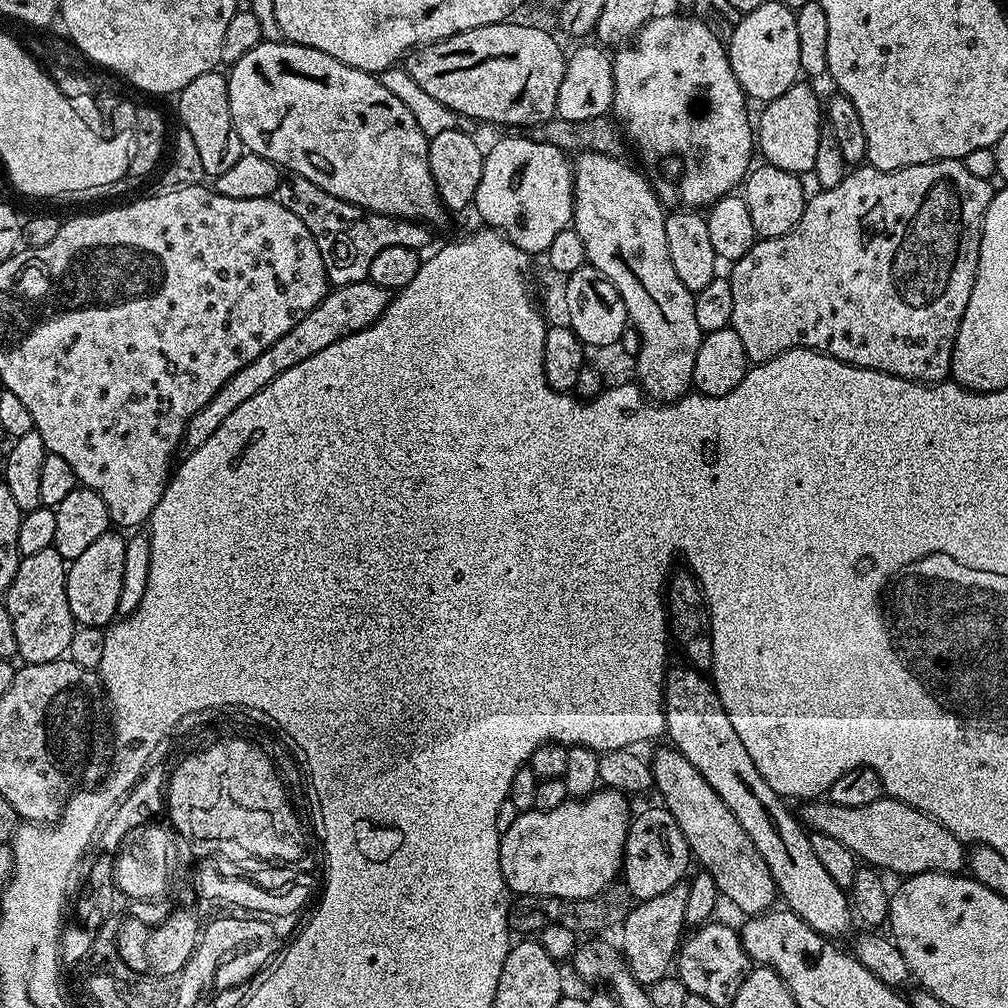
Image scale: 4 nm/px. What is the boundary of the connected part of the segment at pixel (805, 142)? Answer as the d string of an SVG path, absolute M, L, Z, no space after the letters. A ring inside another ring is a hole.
M797 82L778 98L767 101L758 116L758 127L754 136L758 141L758 152L767 163L797 174L811 173L814 158L818 155L818 142L822 131L822 100L808 82Z

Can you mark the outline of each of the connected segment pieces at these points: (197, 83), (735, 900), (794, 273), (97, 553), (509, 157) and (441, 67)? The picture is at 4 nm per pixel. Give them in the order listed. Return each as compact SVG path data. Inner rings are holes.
M220 70L198 74L198 78L194 78L194 82L190 82L190 86L183 88L175 97L175 100L176 112L180 115L179 127L184 128L194 137L194 146L197 148L202 161L202 170L205 177L215 178L226 174L226 170L230 170L230 166L234 166L234 162L238 162L238 158L243 156L246 151L230 114L227 75Z
M665 746L665 748L658 749L656 757L651 757L650 763L652 782L655 791L660 791L660 796L664 799L661 800L663 807L667 808L670 814L674 814L674 822L678 822L691 855L695 859L697 856L700 859L699 867L712 875L721 897L725 901L729 900L738 911L745 912L743 915L748 918L769 911L773 907L772 899L775 901L778 896L776 883L762 854L758 854L758 846L754 846L754 842L750 842L750 834L746 834L746 830L742 830L738 818L734 818L734 814L730 814L730 806L726 806L726 802L722 802L722 798L718 798L718 794L714 794L710 782L706 782L706 778L702 778L702 774L698 774L698 770L694 770L694 766L690 766L690 762L686 762L683 754L677 752L675 748Z
M936 160L933 164L915 164L898 170L883 172L871 166L856 166L833 188L820 188L817 196L807 197L802 218L786 234L757 239L756 245L742 259L731 265L730 279L734 290L734 314L731 327L742 341L753 365L765 364L770 358L795 348L809 348L825 352L847 364L888 372L907 380L919 380L921 384L939 384L949 379L952 370L952 351L966 306L970 302L970 290L974 290L976 267L980 257L980 231L984 215L992 201L993 187L987 180L974 178L958 160Z
M114 530L104 532L78 558L71 561L67 574L67 600L72 600L70 610L73 617L80 616L77 625L88 620L87 629L103 629L117 615L119 591L122 588L122 571L125 561L125 537ZM76 608L76 610L72 610Z
M508 134L484 153L482 178L474 212L489 228L501 232L511 244L529 254L547 253L558 234L569 231L572 223L572 177L574 164L569 153L558 146L534 142L524 134Z
M512 23L478 26L433 44L422 44L404 57L402 66L408 71L408 76L414 78L426 94L430 94L430 98L438 98L442 106L461 118L469 116L472 120L485 120L488 124L505 124L508 130L531 129L532 125L556 116L558 85L562 82L566 52L560 49L559 42L546 29Z

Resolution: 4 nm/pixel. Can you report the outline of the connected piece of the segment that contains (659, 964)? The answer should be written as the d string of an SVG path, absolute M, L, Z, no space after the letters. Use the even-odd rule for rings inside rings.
M687 883L675 884L670 890L666 890L666 894L658 894L658 898L639 901L624 920L622 931L619 933L620 940L624 943L622 955L630 974L634 974L639 984L651 986L673 971L682 937L686 932L684 919L687 893Z

